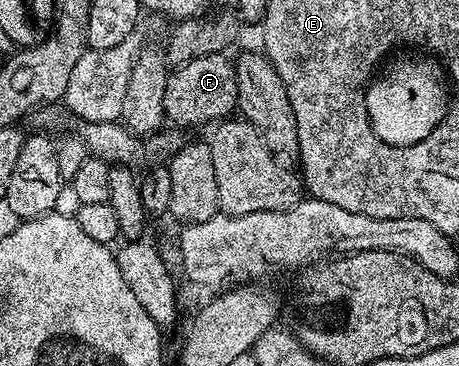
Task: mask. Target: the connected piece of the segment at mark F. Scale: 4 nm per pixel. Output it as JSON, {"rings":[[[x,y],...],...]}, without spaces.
{"rings":[[[226,52],[213,55],[201,55],[201,59],[193,59],[189,63],[172,68],[165,83],[165,99],[163,100],[163,115],[168,122],[180,121],[183,125],[203,125],[206,121],[218,123],[230,118],[236,112],[239,100],[237,99],[237,79],[232,58]]]}

